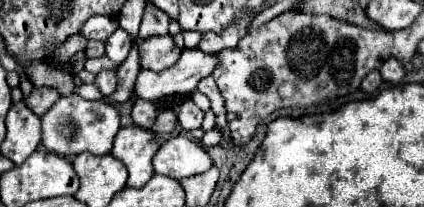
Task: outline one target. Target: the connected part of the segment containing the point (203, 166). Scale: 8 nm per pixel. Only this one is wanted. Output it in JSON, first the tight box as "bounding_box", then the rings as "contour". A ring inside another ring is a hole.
{"bounding_box":[153,137,213,181],"contour":[[[173,137],[165,141],[153,157],[155,173],[167,175],[177,181],[205,173],[209,171],[209,167],[213,167],[211,155],[201,143],[189,137]]]}

